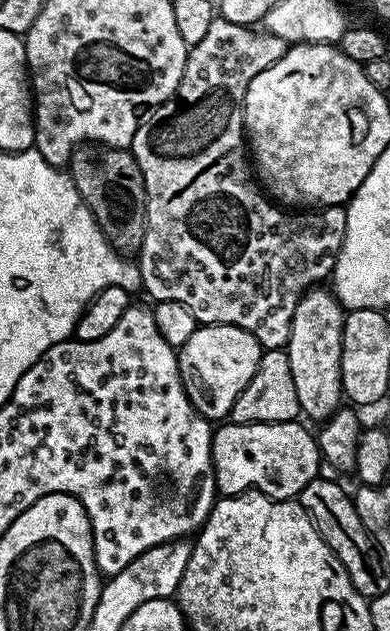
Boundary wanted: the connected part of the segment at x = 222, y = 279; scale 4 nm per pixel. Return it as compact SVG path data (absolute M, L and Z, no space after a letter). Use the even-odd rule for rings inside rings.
M221 18L210 22L206 35L196 45L188 49L186 66L182 70L182 78L178 82L175 94L166 102L159 104L158 107L151 109L141 119L138 130L134 134L134 142L130 151L132 157L138 162L138 166L142 168L144 189L148 199L146 202L148 225L144 231L142 246L138 253L141 287L145 294L147 292L155 303L180 303L193 315L197 325L229 324L238 326L242 330L254 334L254 338L258 338L261 349L267 350L284 348L287 345L290 338L292 315L298 302L308 289L323 285L331 277L338 254L342 250L342 242L346 238L348 210L344 206L324 206L319 210L288 211L273 203L262 191L261 185L254 179L254 172L250 167L249 157L246 155L246 133L244 130L246 90L250 86L250 82L254 82L254 78L258 74L262 74L262 70L274 66L274 62L278 62L278 58L282 58L284 51L290 47L290 44L281 37L276 37L265 30L256 31L258 30L255 27L238 25Z

